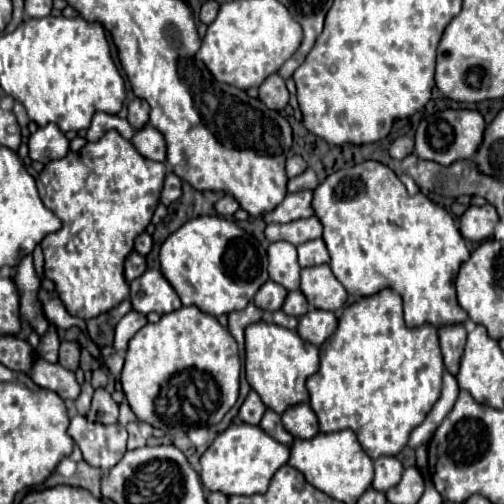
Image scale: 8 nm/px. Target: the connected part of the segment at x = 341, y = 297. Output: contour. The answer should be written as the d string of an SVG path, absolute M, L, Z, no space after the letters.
M329 264L323 266L311 266L301 270L301 292L307 296L311 308L319 310L329 310L329 312L339 312L347 304L347 290L341 286L341 282L333 276Z

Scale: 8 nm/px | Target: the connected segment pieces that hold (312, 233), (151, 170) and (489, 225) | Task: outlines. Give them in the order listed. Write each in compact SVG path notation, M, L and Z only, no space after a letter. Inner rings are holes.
M311 216L311 218L305 218L305 220L287 222L287 224L267 224L265 238L269 242L285 240L285 242L291 242L293 246L299 246L303 242L321 238L321 232L323 232L321 222L315 216Z
M109 130L97 142L87 142L79 152L69 152L65 158L49 162L39 174L39 196L63 224L59 232L45 236L41 242L45 254L45 278L55 282L63 304L77 318L95 318L129 298L129 282L125 280L123 264L133 252L135 238L145 232L151 222L159 202L159 190L163 188L163 178L165 164L143 158L135 146L115 130Z
M493 204L483 206L469 206L461 216L459 230L463 238L471 242L483 242L493 236L493 228L499 222L499 214Z

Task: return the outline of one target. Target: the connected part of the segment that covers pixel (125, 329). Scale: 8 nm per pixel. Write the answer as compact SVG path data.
M131 310L129 314L125 314L121 318L121 322L117 324L115 328L115 342L113 342L113 348L117 352L125 352L127 346L129 346L129 340L147 324L147 316L145 314L139 314L135 310Z

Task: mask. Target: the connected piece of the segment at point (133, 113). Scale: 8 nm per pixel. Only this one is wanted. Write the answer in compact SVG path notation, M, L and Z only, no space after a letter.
M135 98L129 104L129 116L127 116L127 120L131 122L131 126L135 130L141 130L149 122L149 110L151 110L149 104L145 100L139 100L139 98Z

